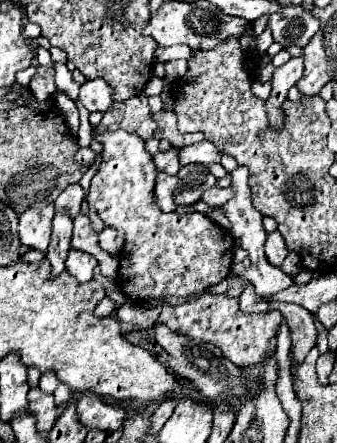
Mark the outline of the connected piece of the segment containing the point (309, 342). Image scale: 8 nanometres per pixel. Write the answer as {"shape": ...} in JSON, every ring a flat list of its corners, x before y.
{"shape":[[268,300,268,306,272,310,280,310,286,324,292,332,292,360,302,362,302,358,308,354,308,350,316,344,316,328,312,314,298,306,298,304,282,304,276,300]]}

